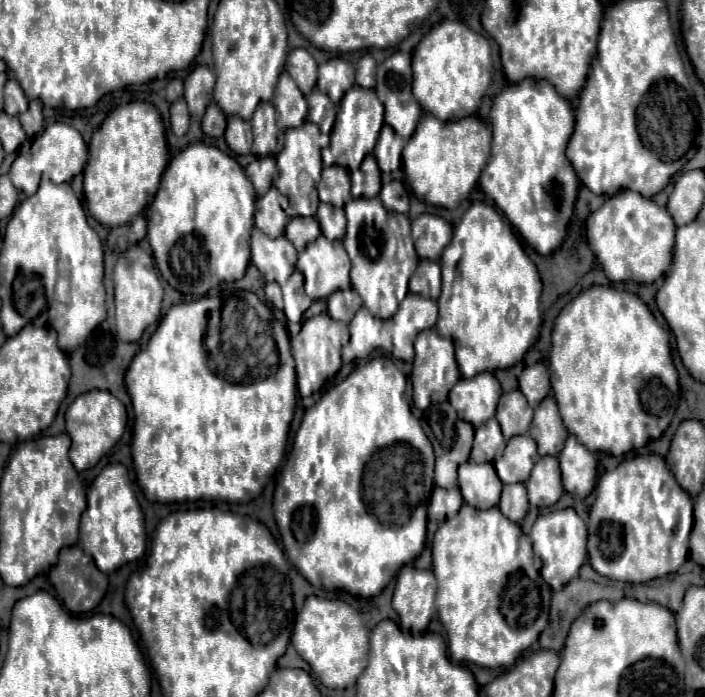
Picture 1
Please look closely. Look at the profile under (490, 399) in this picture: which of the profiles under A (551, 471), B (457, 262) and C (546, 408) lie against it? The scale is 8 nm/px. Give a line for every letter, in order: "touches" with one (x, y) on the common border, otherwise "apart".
A: apart
B: touches (476, 373)
C: apart

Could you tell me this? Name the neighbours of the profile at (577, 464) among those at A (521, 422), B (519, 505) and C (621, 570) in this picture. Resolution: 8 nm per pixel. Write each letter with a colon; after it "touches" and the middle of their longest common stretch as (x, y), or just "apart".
A: apart
B: apart
C: touches (595, 482)

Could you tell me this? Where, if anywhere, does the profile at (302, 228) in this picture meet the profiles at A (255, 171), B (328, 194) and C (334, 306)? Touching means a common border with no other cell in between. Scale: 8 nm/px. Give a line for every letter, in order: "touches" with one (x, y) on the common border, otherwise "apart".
A: apart
B: apart
C: apart

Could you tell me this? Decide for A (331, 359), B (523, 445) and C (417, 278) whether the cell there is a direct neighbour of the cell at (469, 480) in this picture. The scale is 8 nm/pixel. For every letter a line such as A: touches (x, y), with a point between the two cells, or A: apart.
A: apart
B: touches (497, 473)
C: apart

